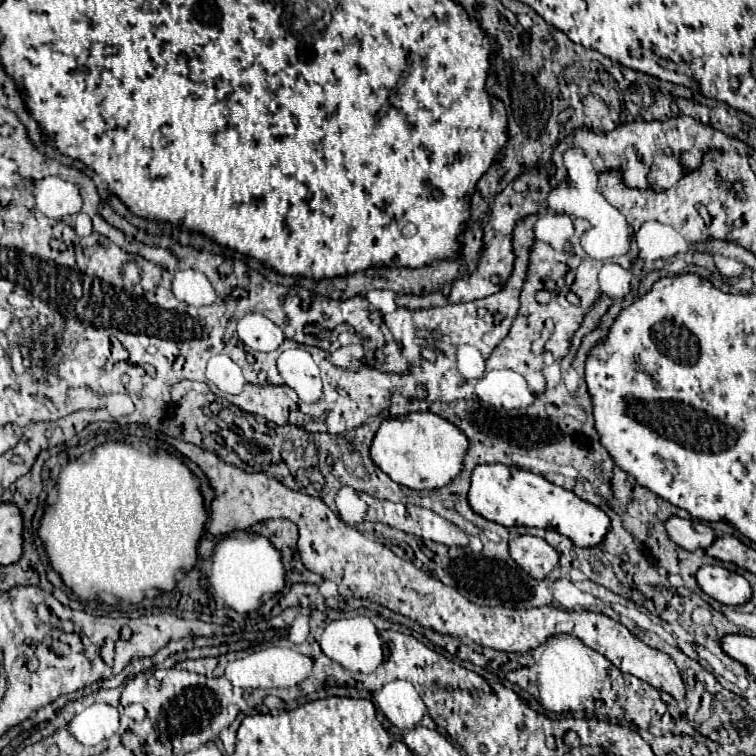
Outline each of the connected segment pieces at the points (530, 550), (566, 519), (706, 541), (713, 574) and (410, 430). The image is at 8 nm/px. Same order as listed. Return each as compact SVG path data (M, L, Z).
M524 534L510 540L510 556L536 580L546 578L554 568L558 568L558 552L538 536Z
M482 464L472 472L472 486L468 492L470 506L484 518L502 526L536 526L550 528L568 536L580 548L598 546L610 528L610 518L598 506L578 498L574 492L564 490L544 476L512 468L506 464Z
M672 516L666 522L666 530L672 542L676 542L678 546L690 552L706 550L712 544L712 540L716 540L714 530L698 520L684 520L684 518Z
M702 566L696 572L696 580L704 594L708 594L710 598L714 598L722 604L738 606L738 604L750 602L750 598L752 598L748 580L722 566Z
M412 412L382 422L370 446L374 464L394 482L412 490L434 490L452 482L464 468L468 436L452 422L432 412Z

